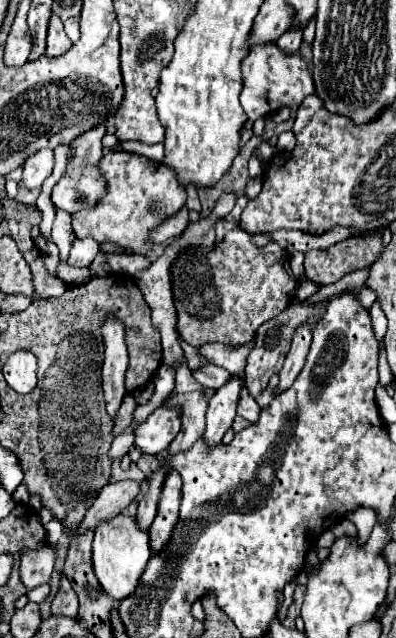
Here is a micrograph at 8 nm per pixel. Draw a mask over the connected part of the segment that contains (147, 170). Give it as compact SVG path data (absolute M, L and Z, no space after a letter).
M107 153L99 167L107 179L109 191L95 209L73 215L73 233L77 239L91 237L99 243L111 241L143 255L147 249L151 249L151 245L147 243L151 229L157 227L165 217L177 213L185 205L187 193L169 167L165 167L163 163L153 163L147 157L135 153Z

